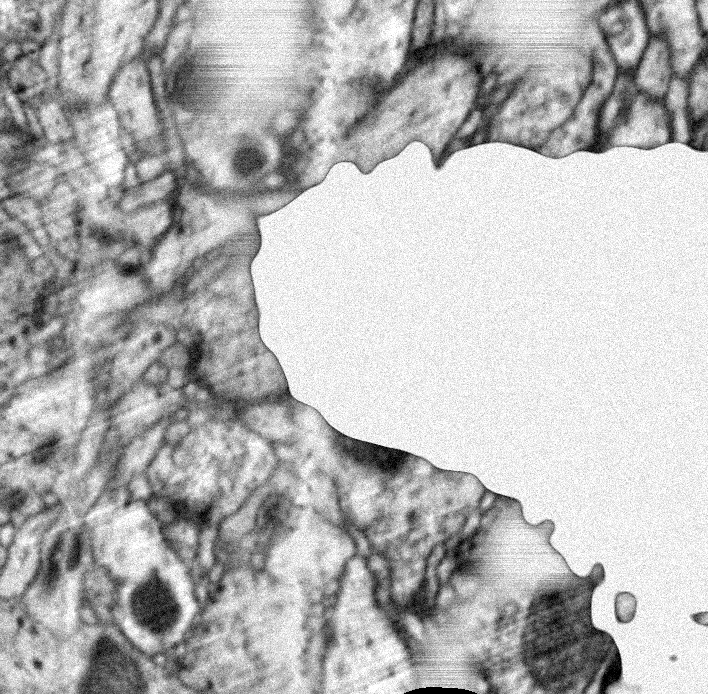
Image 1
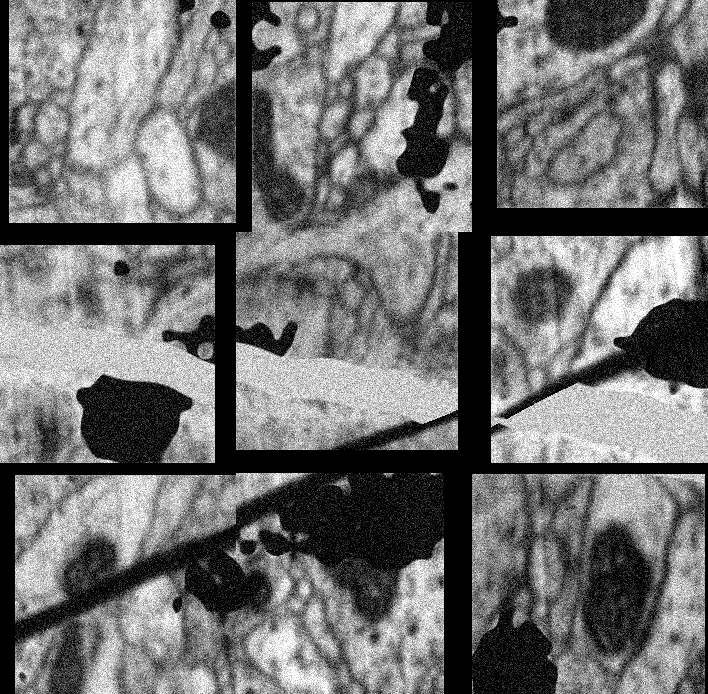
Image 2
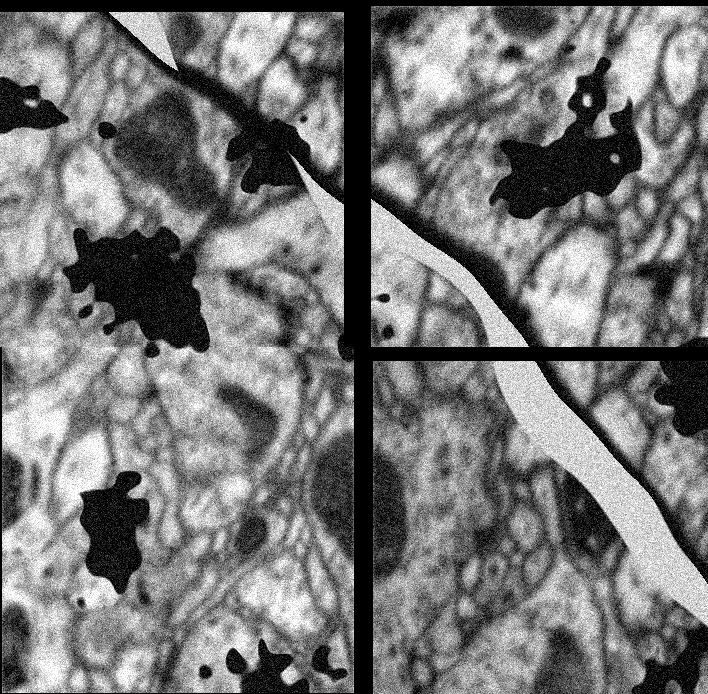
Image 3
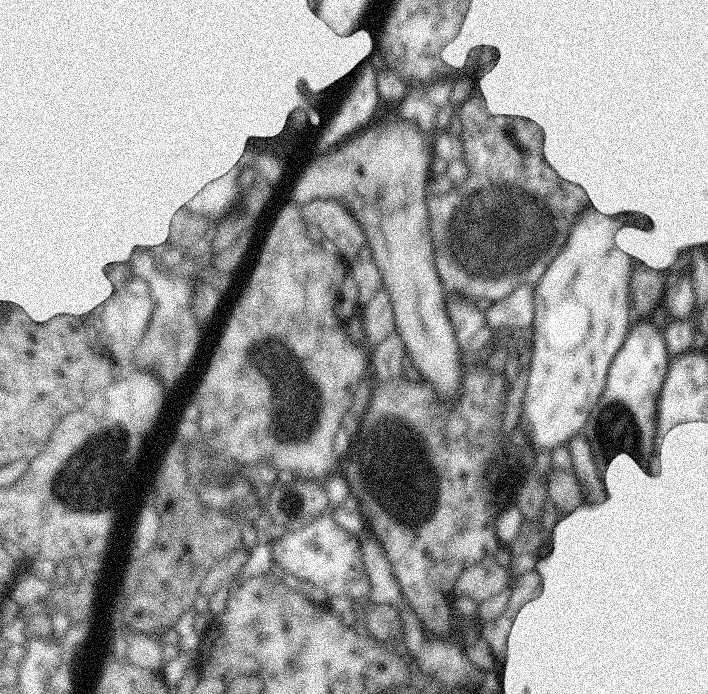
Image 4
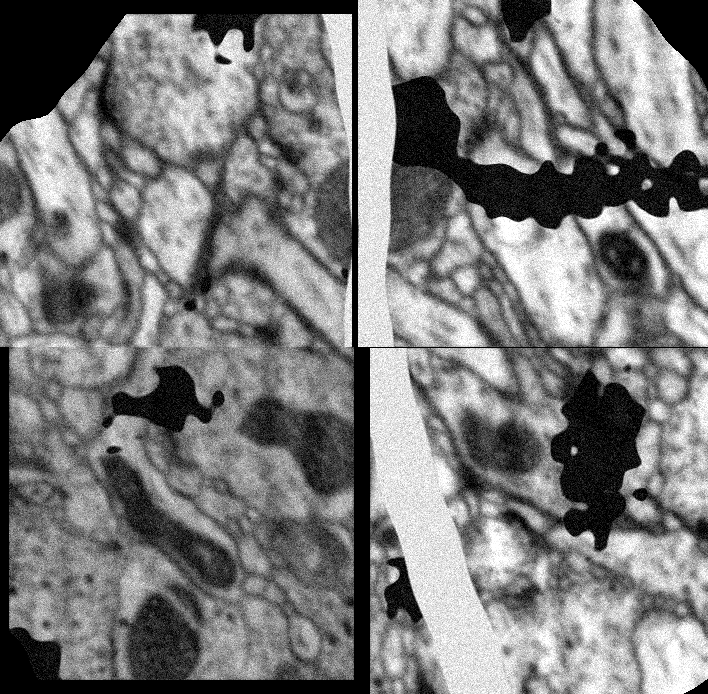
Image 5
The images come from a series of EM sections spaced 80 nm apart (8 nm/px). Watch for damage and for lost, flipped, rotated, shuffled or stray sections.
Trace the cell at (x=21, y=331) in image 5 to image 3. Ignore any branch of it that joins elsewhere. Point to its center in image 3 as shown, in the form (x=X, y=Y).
(x=117, y=102)

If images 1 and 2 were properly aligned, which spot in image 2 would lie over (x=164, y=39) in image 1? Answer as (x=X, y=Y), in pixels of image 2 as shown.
(x=186, y=72)

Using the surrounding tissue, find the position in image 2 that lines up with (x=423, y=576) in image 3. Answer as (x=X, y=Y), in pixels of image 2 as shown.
(x=422, y=630)

